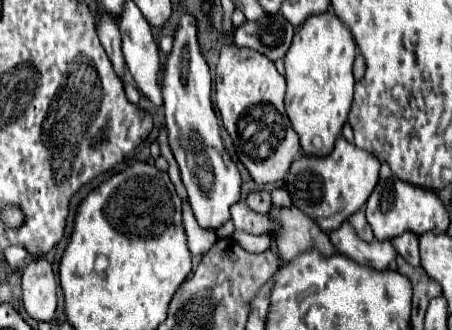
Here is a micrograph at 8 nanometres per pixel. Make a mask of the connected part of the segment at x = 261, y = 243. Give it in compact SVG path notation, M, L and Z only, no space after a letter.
M233 232L233 240L247 252L265 252L271 248L271 236L265 234L247 234L247 232Z

